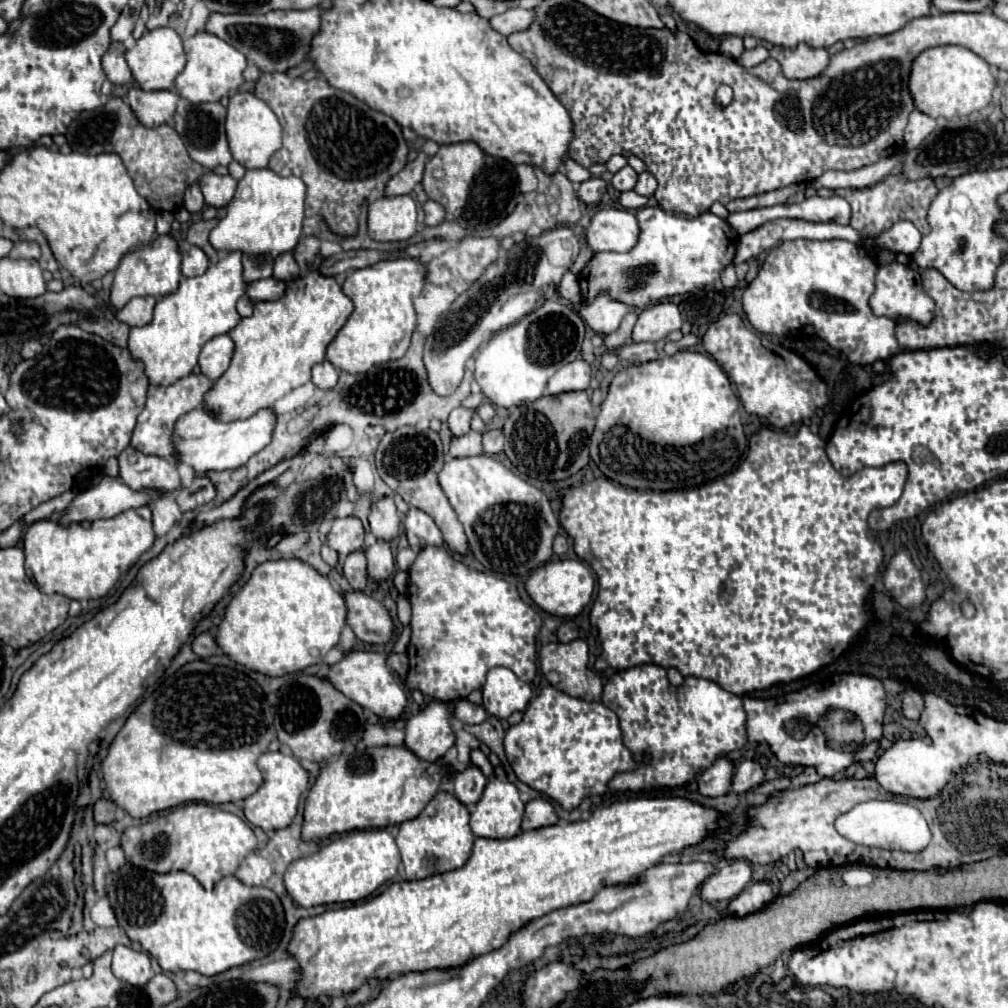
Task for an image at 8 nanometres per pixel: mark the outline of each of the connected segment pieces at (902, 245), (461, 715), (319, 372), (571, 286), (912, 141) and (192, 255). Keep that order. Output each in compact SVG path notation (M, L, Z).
M896 222L890 230L886 230L884 234L880 234L876 240L868 240L866 246L868 248L888 248L894 252L902 252L906 256L912 256L918 246L920 246L922 234L916 230L916 226L912 222Z
M464 698L454 704L454 716L464 724L480 724L486 720L486 710Z
M324 360L312 368L312 382L322 390L330 390L338 382L338 370L328 360Z
M570 270L564 274L562 282L558 284L558 294L560 294L560 298L566 298L572 306L580 306L584 302L580 296L580 284L576 280L576 274Z
M914 110L910 114L908 126L906 126L906 134L904 134L904 142L906 142L906 150L912 150L916 146L922 144L922 140L936 128L936 120L926 116L920 110Z
M190 246L184 254L182 254L182 274L184 276L198 276L204 274L208 268L208 256L202 252L202 248L198 246Z

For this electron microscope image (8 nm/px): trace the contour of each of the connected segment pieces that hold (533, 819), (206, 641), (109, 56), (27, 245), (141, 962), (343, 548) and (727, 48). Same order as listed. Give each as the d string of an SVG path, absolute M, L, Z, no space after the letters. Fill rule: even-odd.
M538 798L538 800L530 800L526 804L526 812L522 818L522 830L536 830L536 828L552 826L556 822L558 822L558 818L556 818L550 802Z
M204 632L204 634L198 634L198 636L192 640L192 652L194 652L196 656L200 656L200 658L208 658L208 656L212 656L212 654L218 652L218 646L216 646L214 638Z
M112 42L108 52L102 56L102 68L112 84L128 84L132 82L132 72L126 64L126 48L122 42Z
M16 242L10 258L26 258L26 260L38 260L40 258L40 248L36 242Z
M128 946L114 948L112 972L116 978L120 978L132 986L146 986L154 978L154 972L150 966L150 956L146 952L138 952Z
M336 518L332 522L332 530L328 534L328 546L336 550L340 556L348 556L360 550L364 544L364 528L360 518Z
M726 36L720 44L720 54L728 56L728 58L740 58L740 54L744 52L744 44L742 44L742 38L740 36Z

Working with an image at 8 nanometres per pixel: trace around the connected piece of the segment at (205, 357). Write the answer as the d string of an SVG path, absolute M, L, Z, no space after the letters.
M228 334L208 340L198 360L202 374L206 374L210 380L218 380L228 370L228 364L232 362L232 352L234 352L234 340Z

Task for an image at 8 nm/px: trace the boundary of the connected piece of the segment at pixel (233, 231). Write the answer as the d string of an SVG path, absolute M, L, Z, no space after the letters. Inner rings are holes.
M270 168L262 170L246 170L244 178L238 182L238 190L232 198L232 202L226 208L226 216L216 224L216 228L210 232L210 244L216 250L240 250L244 254L244 280L254 282L260 278L272 276L272 260L284 252L292 252L298 244L300 232L302 232L302 220L304 220L304 196L306 196L306 184L296 176L278 176Z

